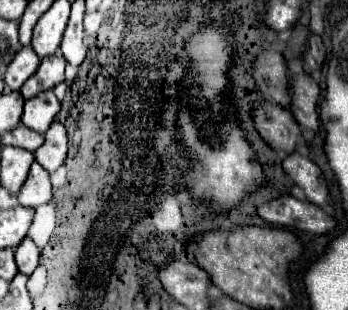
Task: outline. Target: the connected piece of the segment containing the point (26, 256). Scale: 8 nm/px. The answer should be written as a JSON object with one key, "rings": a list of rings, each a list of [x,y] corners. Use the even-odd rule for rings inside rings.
{"rings":[[[24,238],[24,242],[16,248],[18,272],[30,276],[34,272],[34,268],[38,266],[38,258],[40,258],[40,252],[38,252],[36,244],[30,238]]]}

